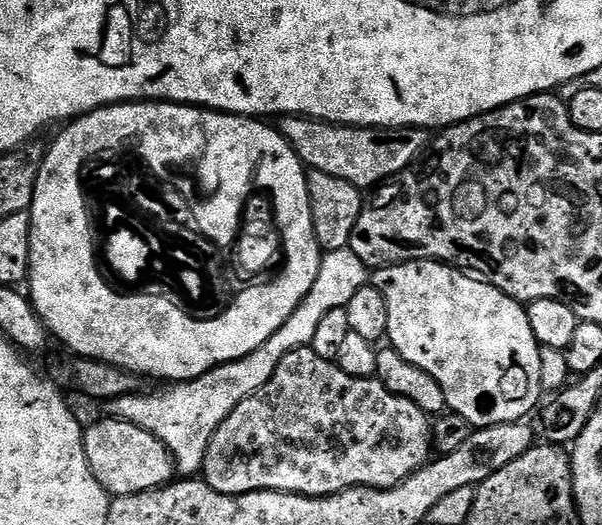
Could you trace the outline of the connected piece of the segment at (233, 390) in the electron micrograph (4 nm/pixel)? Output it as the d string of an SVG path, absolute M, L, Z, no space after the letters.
M350 247L324 252L319 265L319 277L315 277L315 285L311 285L307 297L299 301L295 313L291 313L291 317L287 317L281 328L271 333L271 337L267 337L267 341L263 341L259 349L247 353L247 357L242 359L221 363L194 379L174 382L170 391L153 391L150 395L138 393L110 399L104 404L104 414L131 425L139 425L139 429L159 437L159 441L163 441L163 445L171 453L178 476L200 476L205 466L207 445L215 429L219 429L219 425L227 421L227 417L243 400L250 399L256 391L263 389L263 385L267 385L267 381L271 381L271 373L279 369L279 361L283 361L287 353L310 346L322 317L331 313L331 309L347 306L351 297L355 297L359 289L367 286L370 279L370 268L359 261L359 257L355 257Z

